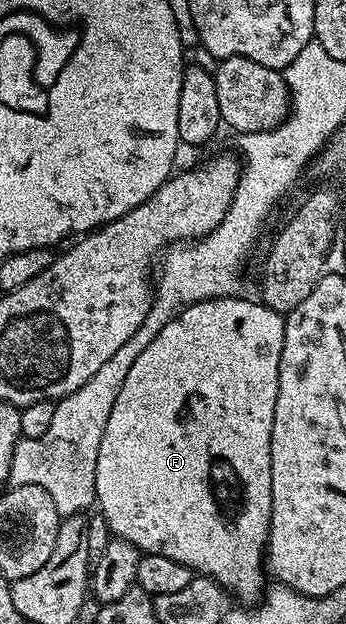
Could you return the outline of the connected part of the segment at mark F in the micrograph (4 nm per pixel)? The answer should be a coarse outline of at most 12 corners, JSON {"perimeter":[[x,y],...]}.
{"perimeter":[[183,308],[98,447],[111,534],[265,594],[285,316]]}

